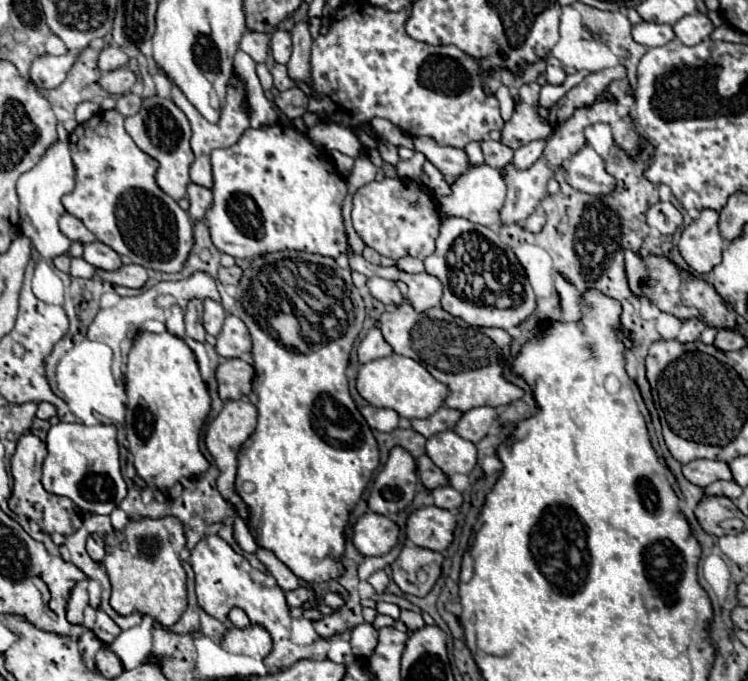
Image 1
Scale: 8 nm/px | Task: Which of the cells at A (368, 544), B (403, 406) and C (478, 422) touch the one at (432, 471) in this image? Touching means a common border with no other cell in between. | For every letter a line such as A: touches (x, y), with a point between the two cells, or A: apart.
A: apart
B: apart
C: apart

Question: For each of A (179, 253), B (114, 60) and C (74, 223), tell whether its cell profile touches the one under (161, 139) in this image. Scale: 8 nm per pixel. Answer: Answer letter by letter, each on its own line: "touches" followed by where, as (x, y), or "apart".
A: touches (150, 157)
B: apart
C: apart

